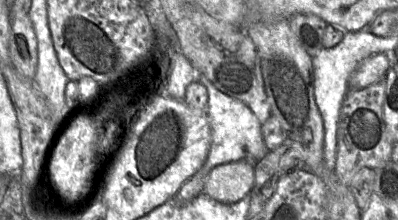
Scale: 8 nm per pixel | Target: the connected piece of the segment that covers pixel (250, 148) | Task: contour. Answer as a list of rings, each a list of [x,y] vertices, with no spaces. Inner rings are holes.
[[[196,73],[195,81],[204,85],[208,92],[206,112],[211,127],[211,146],[204,167],[206,177],[219,165],[236,161],[257,162],[263,159],[269,150],[264,142],[262,124],[250,108],[243,102],[220,92],[202,74]]]

